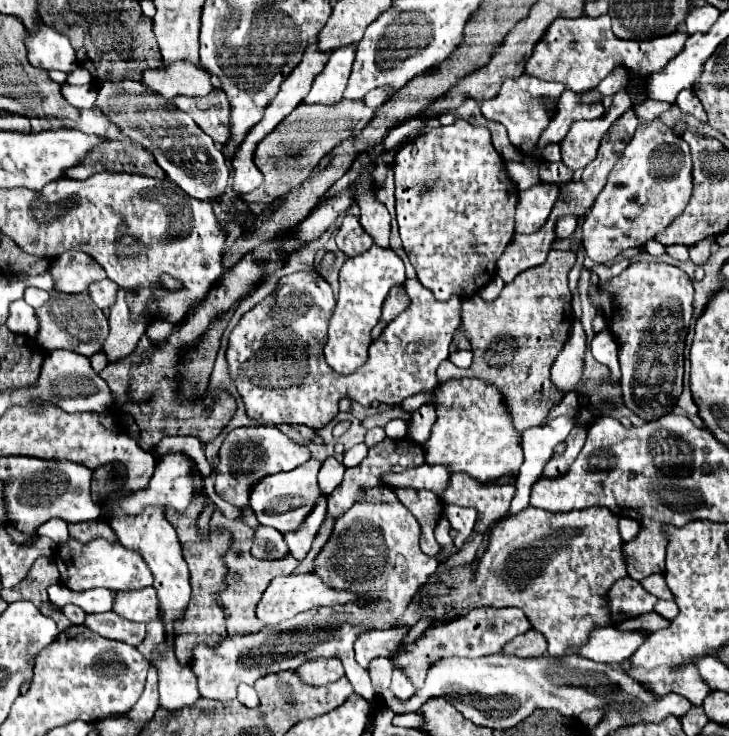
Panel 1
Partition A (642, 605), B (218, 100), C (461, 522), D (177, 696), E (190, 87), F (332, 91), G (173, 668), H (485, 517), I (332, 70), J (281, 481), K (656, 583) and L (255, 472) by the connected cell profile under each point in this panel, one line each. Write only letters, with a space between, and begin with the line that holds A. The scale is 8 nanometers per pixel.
A
B
C
D G
E
F I
H
J
K
L

